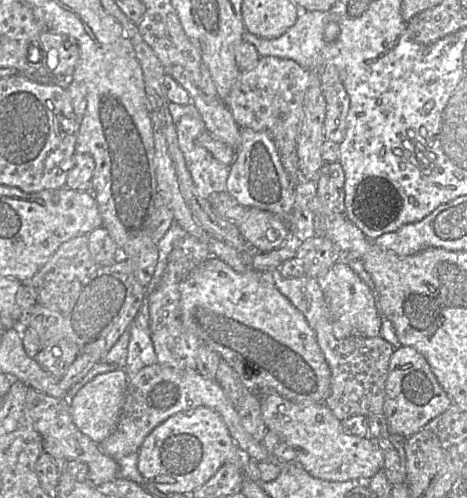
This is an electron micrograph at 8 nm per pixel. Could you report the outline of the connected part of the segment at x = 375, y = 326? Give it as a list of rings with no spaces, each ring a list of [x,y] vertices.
[[[338,261],[316,280],[332,316],[333,335],[336,339],[380,336],[381,318],[373,293],[348,264]]]

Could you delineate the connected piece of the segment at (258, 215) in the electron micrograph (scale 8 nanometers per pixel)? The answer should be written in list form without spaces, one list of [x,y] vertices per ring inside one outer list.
[[[256,207],[248,208],[243,220],[235,224],[250,247],[257,252],[273,251],[290,240],[286,221]]]

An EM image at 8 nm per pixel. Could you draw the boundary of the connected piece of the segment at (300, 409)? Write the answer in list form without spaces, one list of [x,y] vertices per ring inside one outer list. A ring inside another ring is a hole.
[[[276,393],[260,396],[263,421],[296,453],[297,463],[311,476],[334,482],[359,480],[366,482],[383,469],[384,455],[370,437],[347,433],[343,422],[323,403],[301,405]]]

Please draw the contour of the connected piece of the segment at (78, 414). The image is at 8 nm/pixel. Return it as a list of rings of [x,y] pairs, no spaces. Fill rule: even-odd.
[[[124,369],[103,373],[69,397],[70,413],[75,426],[92,441],[100,444],[115,429],[125,402],[128,376]]]

